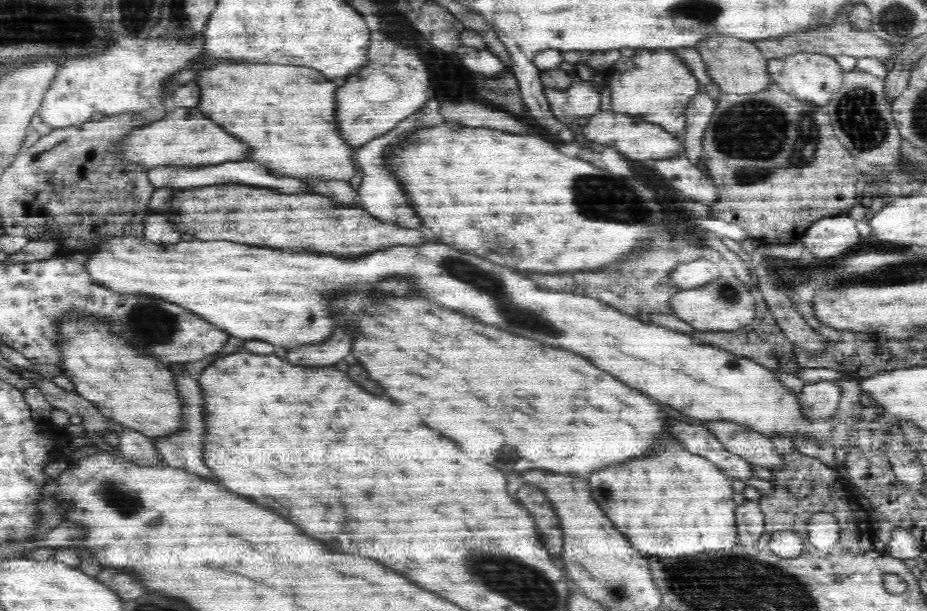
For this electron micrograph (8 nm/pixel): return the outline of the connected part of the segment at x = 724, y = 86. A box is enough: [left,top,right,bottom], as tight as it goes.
[694,34,772,94]

